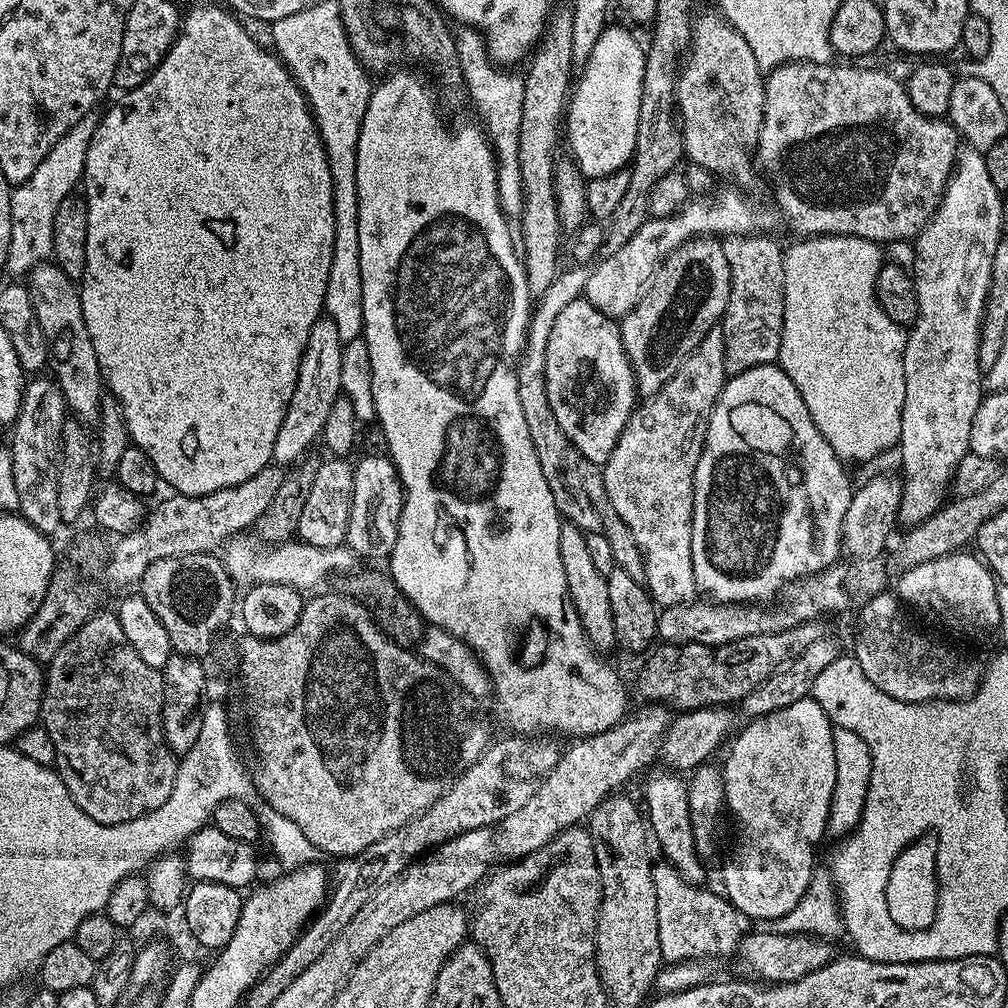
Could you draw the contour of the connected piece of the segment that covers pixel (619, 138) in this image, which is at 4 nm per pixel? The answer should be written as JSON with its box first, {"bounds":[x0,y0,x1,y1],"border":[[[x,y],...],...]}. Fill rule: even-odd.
{"bounds":[566,27,645,180],"border":[[[605,27],[594,44],[590,58],[582,66],[566,104],[566,144],[571,159],[580,167],[580,173],[588,180],[614,174],[620,168],[628,168],[638,142],[638,110],[642,110],[642,82],[644,81],[645,49],[624,28]]]}

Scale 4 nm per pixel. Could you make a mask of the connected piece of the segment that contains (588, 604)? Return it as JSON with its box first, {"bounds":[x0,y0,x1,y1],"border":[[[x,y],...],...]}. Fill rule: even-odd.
{"bounds":[558,522,617,654],"border":[[[567,522],[561,523],[558,534],[558,554],[562,557],[562,570],[566,574],[570,602],[574,602],[574,610],[578,614],[578,622],[582,622],[585,641],[601,654],[608,654],[611,648],[617,647],[616,635],[614,634],[614,610],[610,610],[610,593],[607,592],[608,577],[603,576],[594,566],[590,550],[586,546],[586,533],[578,526]]]}

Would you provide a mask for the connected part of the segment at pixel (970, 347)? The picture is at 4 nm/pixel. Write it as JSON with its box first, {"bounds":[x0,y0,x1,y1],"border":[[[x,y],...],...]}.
{"bounds":[898,147,1006,529],"border":[[[965,147],[963,151],[956,157],[956,167],[952,176],[948,179],[947,186],[944,187],[944,195],[940,198],[940,207],[936,209],[936,213],[932,219],[925,224],[924,229],[920,231],[920,235],[915,237],[914,245],[916,244],[916,261],[910,264],[912,279],[916,282],[916,293],[918,294],[918,318],[915,324],[907,329],[904,338],[904,357],[902,358],[902,366],[906,374],[906,398],[902,406],[902,426],[900,427],[900,443],[898,445],[898,453],[904,459],[904,472],[902,471],[902,483],[904,485],[904,493],[902,494],[902,502],[900,503],[900,514],[898,517],[901,525],[905,529],[911,529],[916,524],[926,522],[928,518],[935,515],[937,511],[945,503],[946,495],[944,491],[949,491],[950,485],[953,483],[953,477],[956,475],[956,467],[962,462],[962,458],[970,449],[970,426],[974,422],[974,414],[978,410],[982,399],[982,391],[980,392],[980,384],[982,388],[982,369],[980,367],[980,327],[984,321],[984,307],[988,301],[990,294],[990,286],[992,285],[992,267],[994,266],[994,254],[998,250],[1004,224],[1006,218],[1002,214],[1002,206],[1005,204],[1005,197],[996,189],[994,182],[990,182],[990,173],[986,171],[986,162],[984,154],[976,152],[974,149]]]}

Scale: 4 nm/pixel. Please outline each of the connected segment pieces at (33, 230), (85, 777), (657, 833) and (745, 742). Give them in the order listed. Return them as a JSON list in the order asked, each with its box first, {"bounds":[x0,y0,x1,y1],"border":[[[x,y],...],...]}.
[{"bounds":[3,114,97,278],"border":[[[89,114],[83,116],[66,132],[54,146],[50,146],[50,154],[38,162],[38,170],[30,174],[26,182],[15,185],[12,188],[10,198],[10,246],[8,247],[8,257],[3,267],[9,272],[9,277],[24,278],[32,271],[34,266],[45,263],[52,254],[52,239],[54,238],[54,214],[58,211],[62,198],[73,195],[77,191],[78,185],[84,178],[84,167],[86,166],[86,150],[90,150],[90,138],[94,138],[97,117]]]},{"bounds":[40,610,178,824],"border":[[[104,610],[97,611],[96,615],[89,618],[66,641],[62,646],[62,650],[58,650],[58,654],[54,654],[54,658],[47,661],[46,675],[44,677],[44,697],[40,703],[40,720],[42,721],[43,728],[46,730],[46,734],[50,734],[50,742],[54,742],[52,754],[56,773],[62,778],[66,790],[70,790],[70,798],[74,798],[74,802],[81,810],[86,814],[90,814],[90,818],[94,818],[94,822],[99,824],[130,822],[150,810],[158,810],[158,806],[162,806],[162,802],[166,802],[166,798],[170,798],[170,790],[174,790],[174,782],[176,781],[178,757],[176,753],[170,750],[162,730],[163,697],[163,671],[154,666],[146,666],[146,662],[142,662],[142,658],[138,658],[138,654],[134,651],[134,646],[130,646],[130,642],[126,642],[126,634],[122,630],[122,622],[118,622],[116,613],[112,610],[109,610],[109,612],[104,612]]]},{"bounds":[643,770,705,885],"border":[[[664,770],[661,776],[656,776],[644,788],[643,807],[646,809],[646,823],[650,829],[651,835],[654,837],[654,844],[660,847],[660,852],[667,863],[674,866],[674,870],[678,870],[678,874],[682,874],[682,878],[686,878],[686,882],[691,884],[703,885],[704,880],[704,864],[705,861],[698,854],[698,850],[694,846],[694,830],[690,822],[690,806],[688,805],[688,786],[683,775],[677,774],[672,770]]]},{"bounds":[724,698,834,922],"border":[[[811,698],[794,702],[786,710],[749,719],[747,723],[740,737],[738,732],[731,741],[728,768],[724,772],[724,801],[730,816],[732,812],[736,819],[736,849],[724,864],[724,884],[728,887],[726,899],[741,917],[769,922],[798,906],[818,868],[816,847],[828,832],[830,800],[834,794],[834,725],[822,706]]]}]

